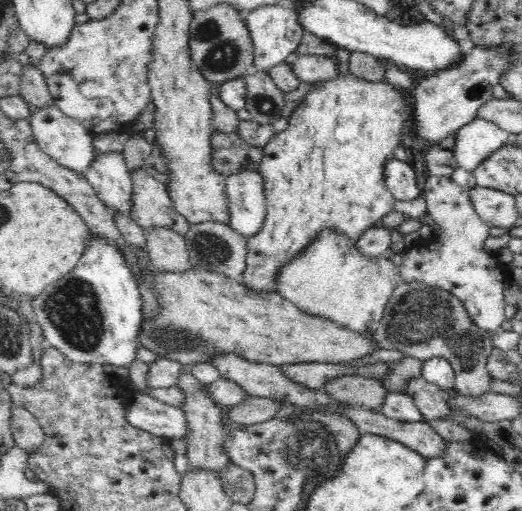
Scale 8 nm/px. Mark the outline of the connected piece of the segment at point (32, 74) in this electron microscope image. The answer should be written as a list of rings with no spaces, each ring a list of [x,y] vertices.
[[[26,64],[22,68],[22,78],[20,78],[20,98],[30,104],[32,108],[42,108],[42,106],[54,106],[48,86],[46,86],[46,78],[40,72],[38,64]]]

